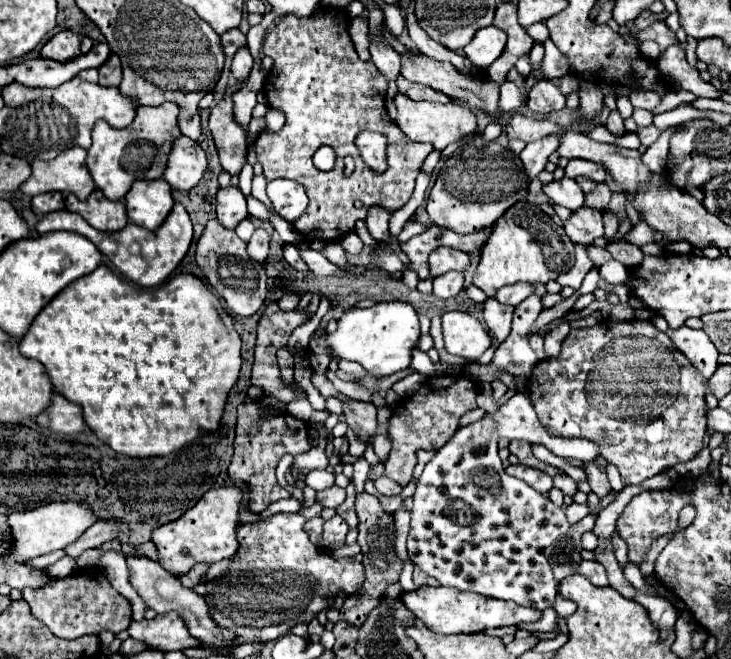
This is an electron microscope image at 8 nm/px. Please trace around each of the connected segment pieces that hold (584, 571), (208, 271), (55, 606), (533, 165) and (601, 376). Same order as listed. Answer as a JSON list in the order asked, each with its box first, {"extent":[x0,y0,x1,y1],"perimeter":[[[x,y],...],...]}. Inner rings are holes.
[{"extent":[578,562,608,586],"perimeter":[[[582,562],[580,566],[578,566],[578,572],[582,574],[582,576],[586,576],[594,586],[608,586],[608,578],[606,578],[606,570],[602,568],[602,564],[598,564],[598,562]]]},{"extent":[196,218,268,318],"perimeter":[[[216,218],[210,220],[196,244],[196,262],[202,268],[204,280],[218,292],[218,296],[222,296],[228,302],[234,314],[246,318],[258,312],[268,288],[266,270],[264,264],[256,264],[254,260],[250,260],[246,252],[246,242],[240,240],[234,230],[228,230],[222,224],[218,224]]]},{"extent":[22,570,130,640],"perimeter":[[[86,570],[86,572],[76,572],[70,574],[62,580],[52,580],[48,584],[44,584],[42,588],[24,588],[22,590],[22,598],[28,602],[32,616],[42,620],[42,624],[46,624],[50,628],[50,632],[54,632],[54,636],[62,638],[62,640],[74,640],[80,638],[84,634],[100,634],[104,630],[108,632],[122,632],[128,628],[128,620],[130,620],[130,608],[128,608],[128,600],[124,596],[120,596],[112,584],[108,582],[108,578],[96,570]]]},{"extent":[520,136,558,180],"perimeter":[[[548,136],[548,138],[542,138],[542,140],[526,144],[526,148],[520,154],[520,160],[526,166],[528,180],[532,180],[534,176],[538,176],[544,170],[546,162],[548,162],[548,156],[556,148],[558,148],[558,136]]]},{"extent":[527,320,704,486],"perimeter":[[[604,320],[592,328],[570,330],[562,342],[560,356],[536,364],[527,384],[542,426],[554,436],[588,438],[600,444],[600,454],[618,468],[626,486],[640,484],[666,468],[688,462],[704,448],[704,378],[690,360],[670,344],[670,338],[652,326],[650,320]]]}]

